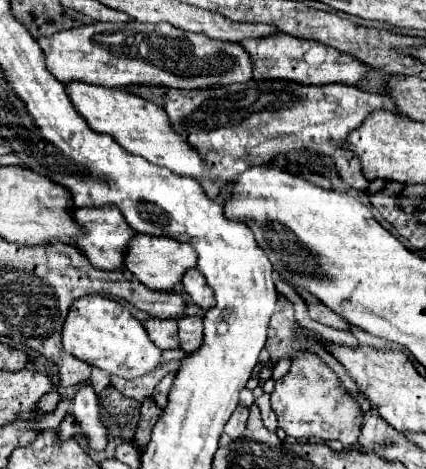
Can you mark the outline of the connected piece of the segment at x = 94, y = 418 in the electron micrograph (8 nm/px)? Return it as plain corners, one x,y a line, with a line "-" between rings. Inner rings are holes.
81,386
75,398
71,400
71,414
75,416
83,436
87,438
87,444
91,450
105,450
109,442
109,434
99,420
99,406
97,406
97,394
93,386

